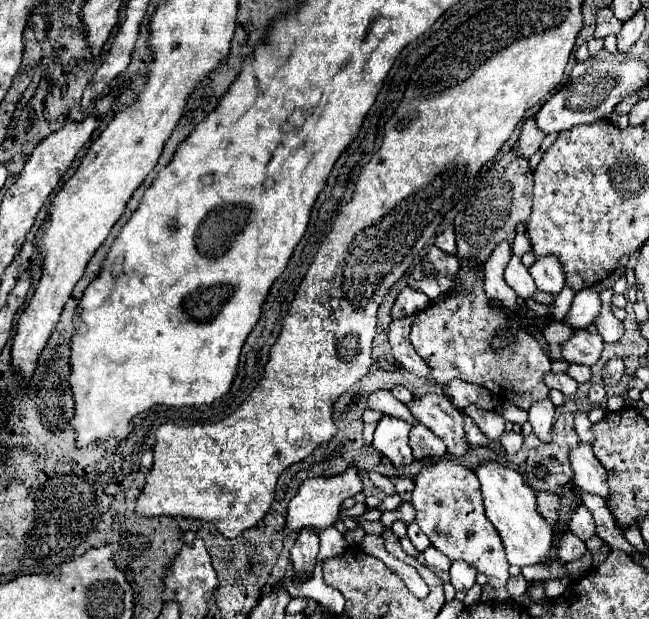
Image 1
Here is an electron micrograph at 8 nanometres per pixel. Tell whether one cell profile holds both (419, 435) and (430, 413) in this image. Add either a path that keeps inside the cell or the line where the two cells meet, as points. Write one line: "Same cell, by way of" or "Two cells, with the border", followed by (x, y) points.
Two cells, with the border (419, 423), (427, 426), (438, 438), (443, 440), (447, 453)

